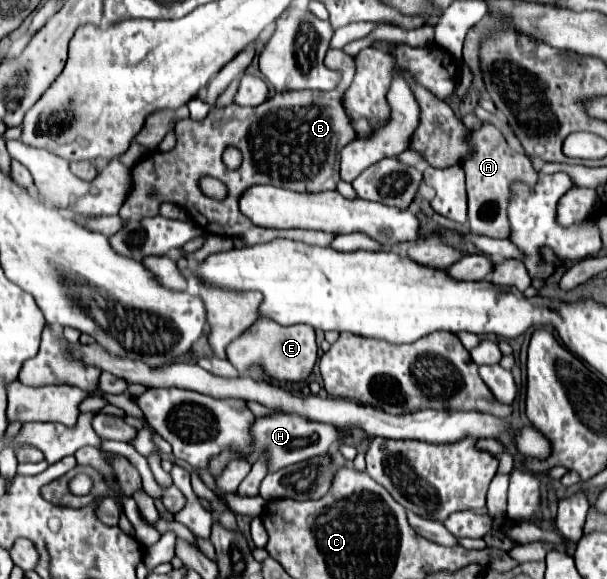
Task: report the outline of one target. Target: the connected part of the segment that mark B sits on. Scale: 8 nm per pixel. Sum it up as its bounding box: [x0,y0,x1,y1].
[119,50,355,246]

